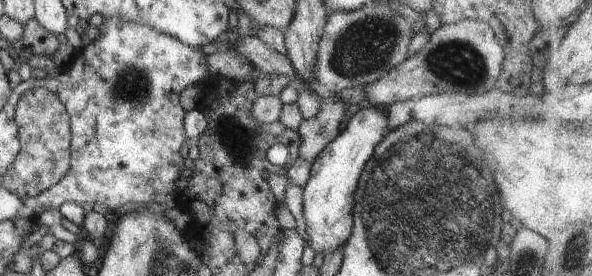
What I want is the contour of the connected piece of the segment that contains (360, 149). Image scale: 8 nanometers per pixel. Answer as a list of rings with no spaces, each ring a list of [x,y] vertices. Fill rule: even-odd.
[[[364,105],[348,121],[345,130],[312,163],[303,192],[303,213],[307,223],[307,245],[316,254],[327,255],[345,246],[352,233],[355,191],[365,164],[387,132],[387,111],[383,105]]]

